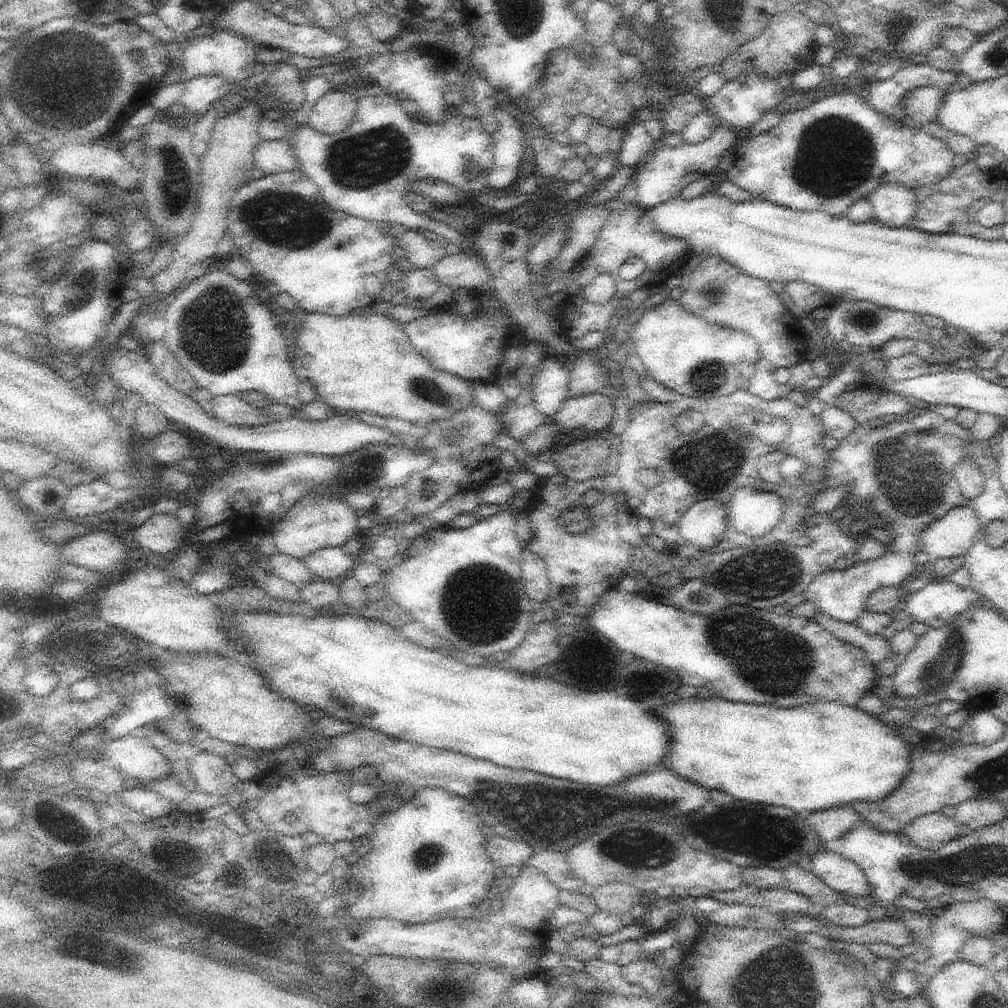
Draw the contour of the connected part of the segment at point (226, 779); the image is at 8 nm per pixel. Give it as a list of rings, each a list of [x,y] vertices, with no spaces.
[[[206,751],[193,755],[190,773],[200,791],[209,795],[226,795],[236,791],[239,779],[232,773],[224,757]]]

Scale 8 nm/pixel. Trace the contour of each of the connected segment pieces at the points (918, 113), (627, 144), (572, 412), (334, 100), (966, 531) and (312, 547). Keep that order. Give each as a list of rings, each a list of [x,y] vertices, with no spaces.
[[[936,85],[915,88],[903,98],[905,116],[918,126],[936,120],[941,109],[945,88]]]
[[[634,122],[626,127],[626,134],[621,150],[616,155],[618,165],[635,166],[648,154],[655,151],[654,139],[650,137],[644,122]]]
[[[600,393],[570,397],[555,414],[553,422],[566,430],[609,431],[616,420],[614,403],[614,398]]]
[[[328,91],[312,107],[309,125],[318,132],[333,135],[344,132],[356,118],[359,100],[343,91]]]
[[[954,507],[921,535],[921,551],[932,558],[964,557],[983,531],[979,516],[970,507]]]
[[[310,493],[291,506],[288,514],[280,521],[273,534],[275,545],[285,555],[299,559],[307,557],[318,549],[344,547],[348,539],[358,532],[358,517],[355,510],[344,500],[334,495]]]

